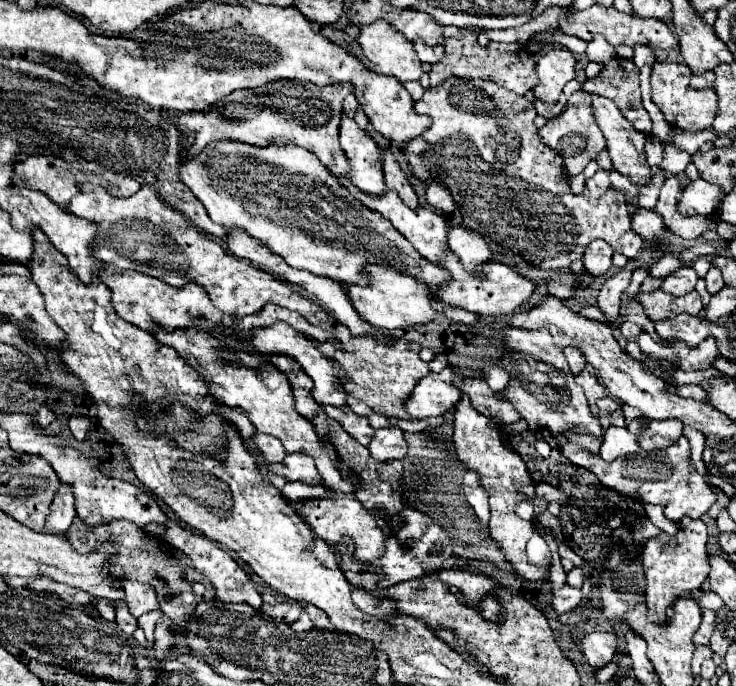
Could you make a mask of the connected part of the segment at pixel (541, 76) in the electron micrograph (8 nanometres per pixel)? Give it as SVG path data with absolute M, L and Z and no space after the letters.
M564 48L546 50L544 56L540 58L540 64L536 64L538 84L532 88L532 96L548 106L556 104L564 84L576 78L574 62L576 62L574 54Z

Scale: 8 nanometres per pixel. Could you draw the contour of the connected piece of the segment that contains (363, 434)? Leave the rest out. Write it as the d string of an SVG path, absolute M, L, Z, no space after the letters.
M322 406L322 410L324 410L330 418L338 420L338 422L344 426L344 430L346 430L354 440L358 440L362 446L368 446L368 442L370 442L370 438L372 438L372 434L374 434L374 428L368 424L366 418L356 416L354 412L352 412L352 414L344 414L340 408L334 408L334 406Z

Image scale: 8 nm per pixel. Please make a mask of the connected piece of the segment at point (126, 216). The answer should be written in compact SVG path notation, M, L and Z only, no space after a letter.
M84 186L84 190L72 200L70 212L100 226L100 258L108 264L152 274L154 278L170 282L170 286L184 286L194 280L208 290L214 306L224 314L246 316L262 310L266 304L278 304L300 312L314 326L334 322L332 314L288 288L282 280L254 268L250 262L228 256L218 242L202 234L180 212L172 210L150 186L142 186L138 194L122 200L112 198L98 186L96 190L92 190L92 186Z

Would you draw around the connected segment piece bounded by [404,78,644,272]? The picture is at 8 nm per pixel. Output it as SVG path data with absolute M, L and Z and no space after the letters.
M450 78L436 88L428 88L424 96L414 102L414 110L430 116L432 126L418 138L406 142L404 158L412 174L418 180L444 184L462 212L464 226L482 236L490 236L490 244L496 242L504 250L520 254L528 264L546 272L568 270L574 260L582 258L586 246L596 238L606 240L614 252L620 252L626 258L636 258L642 252L644 240L640 234L634 234L624 194L612 188L608 170L598 168L596 174L586 180L584 194L574 194L564 182L560 156L538 138L534 126L534 102L526 96L512 94L494 82L480 78Z

